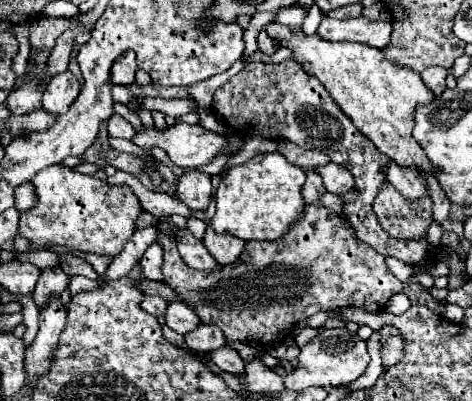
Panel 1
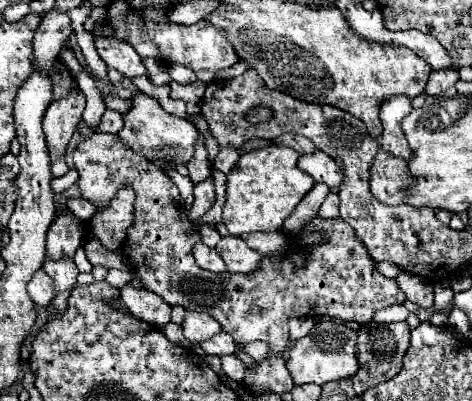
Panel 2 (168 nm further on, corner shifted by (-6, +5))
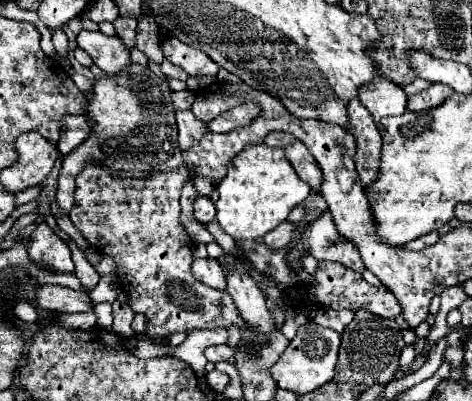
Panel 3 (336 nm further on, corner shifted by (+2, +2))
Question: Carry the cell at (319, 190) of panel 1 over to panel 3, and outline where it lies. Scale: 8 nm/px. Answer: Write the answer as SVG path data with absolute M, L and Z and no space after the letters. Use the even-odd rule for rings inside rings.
M280 223L280 227L276 227L272 233L264 235L264 243L266 247L278 251L278 249L284 249L292 239L292 223Z

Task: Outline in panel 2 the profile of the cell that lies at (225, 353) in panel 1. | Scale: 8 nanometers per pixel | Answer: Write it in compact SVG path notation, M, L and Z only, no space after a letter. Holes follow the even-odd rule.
M228 354L228 356L222 356L222 370L228 378L232 378L236 382L242 382L242 378L246 374L246 364L238 356Z

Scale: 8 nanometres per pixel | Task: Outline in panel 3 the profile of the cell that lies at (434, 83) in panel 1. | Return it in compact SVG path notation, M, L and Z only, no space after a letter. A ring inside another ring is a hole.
M434 83L432 87L420 91L420 93L414 93L414 95L408 95L408 103L406 103L406 109L408 111L426 111L426 109L434 109L434 107L440 107L454 91L450 87L444 87L442 83Z

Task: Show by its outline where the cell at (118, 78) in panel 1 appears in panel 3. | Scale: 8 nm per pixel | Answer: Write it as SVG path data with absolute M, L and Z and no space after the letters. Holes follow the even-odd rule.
M80 31L76 43L108 75L130 63L130 53L116 35L108 37L102 31Z

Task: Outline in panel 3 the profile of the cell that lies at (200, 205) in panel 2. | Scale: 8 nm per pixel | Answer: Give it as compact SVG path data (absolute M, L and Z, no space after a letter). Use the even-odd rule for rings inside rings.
M196 197L196 201L194 201L194 217L196 217L196 221L200 221L204 225L210 223L210 221L214 221L216 219L216 207L214 207L214 203L210 199Z

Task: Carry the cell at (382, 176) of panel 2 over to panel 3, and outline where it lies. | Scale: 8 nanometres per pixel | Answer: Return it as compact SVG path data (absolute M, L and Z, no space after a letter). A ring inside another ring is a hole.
M356 97L348 101L348 117L348 131L356 139L356 171L362 185L368 185L372 179L376 179L376 171L380 167L380 131L372 115L360 105Z

